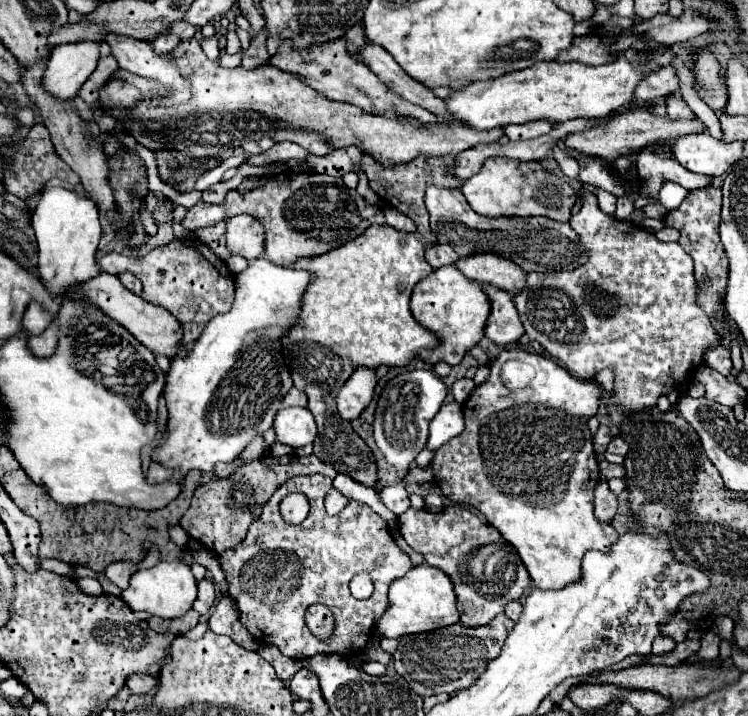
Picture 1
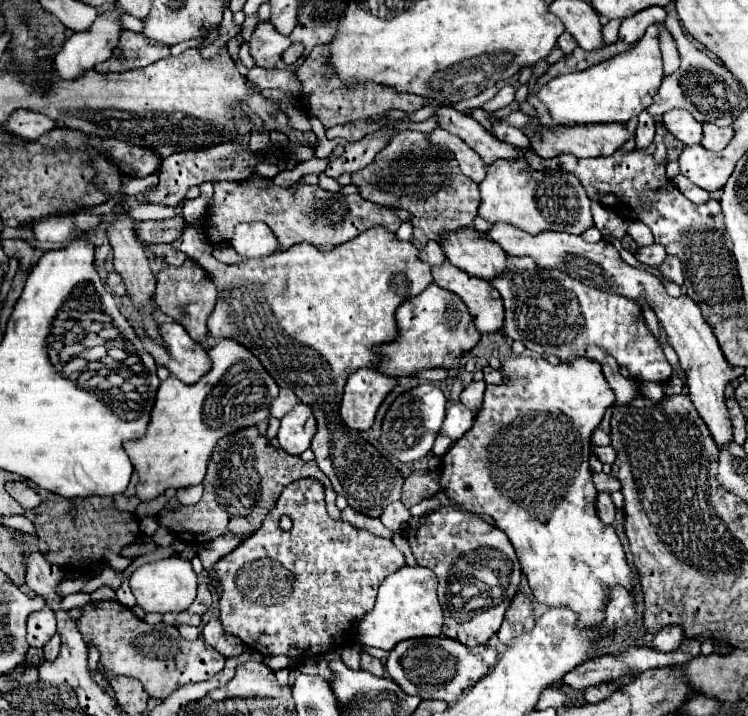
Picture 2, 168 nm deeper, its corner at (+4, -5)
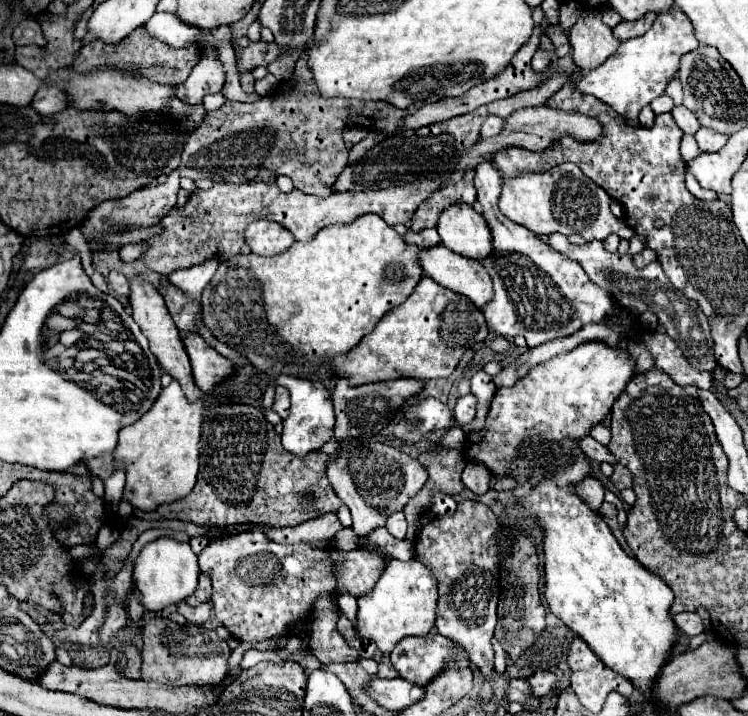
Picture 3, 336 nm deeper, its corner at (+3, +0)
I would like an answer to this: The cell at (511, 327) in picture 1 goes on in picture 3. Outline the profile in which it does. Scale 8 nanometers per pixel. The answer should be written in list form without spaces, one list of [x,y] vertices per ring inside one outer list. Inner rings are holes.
[[[445,245],[423,249],[419,253],[419,263],[425,275],[447,289],[469,297],[479,309],[493,297],[491,277],[483,271],[483,265],[449,251]]]

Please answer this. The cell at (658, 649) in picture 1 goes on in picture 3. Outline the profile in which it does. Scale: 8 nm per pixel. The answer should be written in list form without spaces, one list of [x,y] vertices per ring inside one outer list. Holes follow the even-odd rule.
[[[679,613],[673,619],[675,619],[677,629],[681,633],[685,633],[687,637],[695,637],[695,635],[703,633],[703,629],[705,629],[705,621],[697,613]]]

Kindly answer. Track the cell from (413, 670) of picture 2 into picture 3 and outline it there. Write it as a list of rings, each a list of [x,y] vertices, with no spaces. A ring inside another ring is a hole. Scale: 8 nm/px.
[[[427,633],[423,637],[407,637],[399,641],[391,653],[393,667],[403,679],[421,687],[435,677],[449,657],[455,657],[455,645],[441,633]]]

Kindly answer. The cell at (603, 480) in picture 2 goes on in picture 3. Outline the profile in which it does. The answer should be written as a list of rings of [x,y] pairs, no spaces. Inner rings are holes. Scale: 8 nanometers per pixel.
[[[617,463],[613,469],[615,469],[615,471],[613,471],[613,475],[611,475],[611,481],[613,481],[615,489],[617,489],[617,491],[629,489],[629,487],[633,485],[633,477],[631,477],[631,471],[629,471],[627,467],[619,465],[619,463]]]

